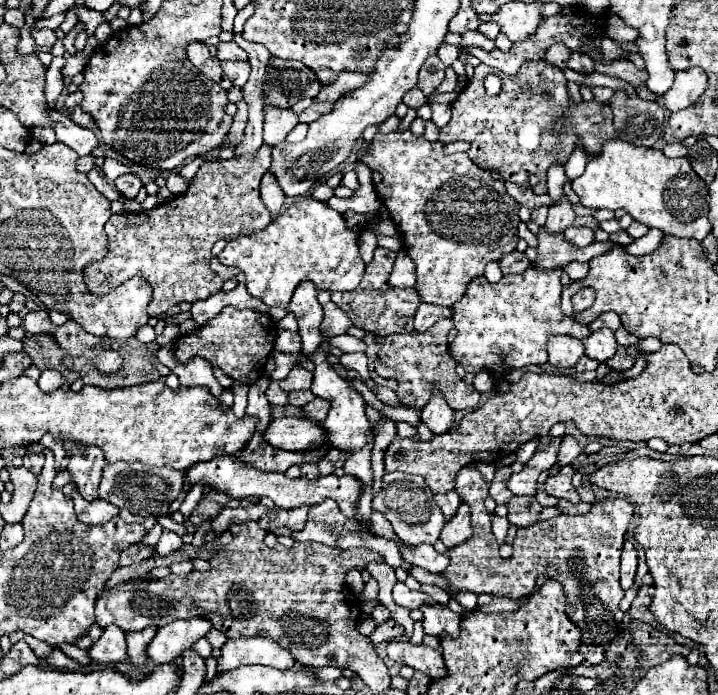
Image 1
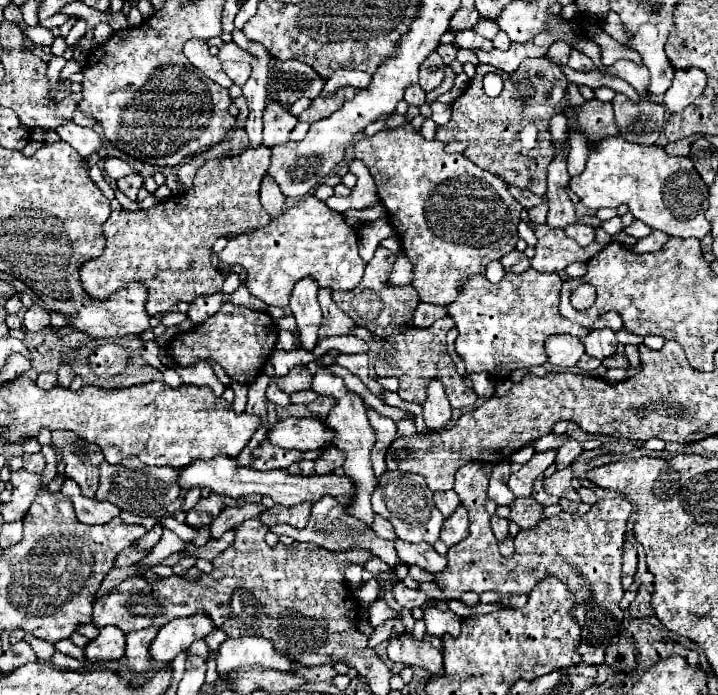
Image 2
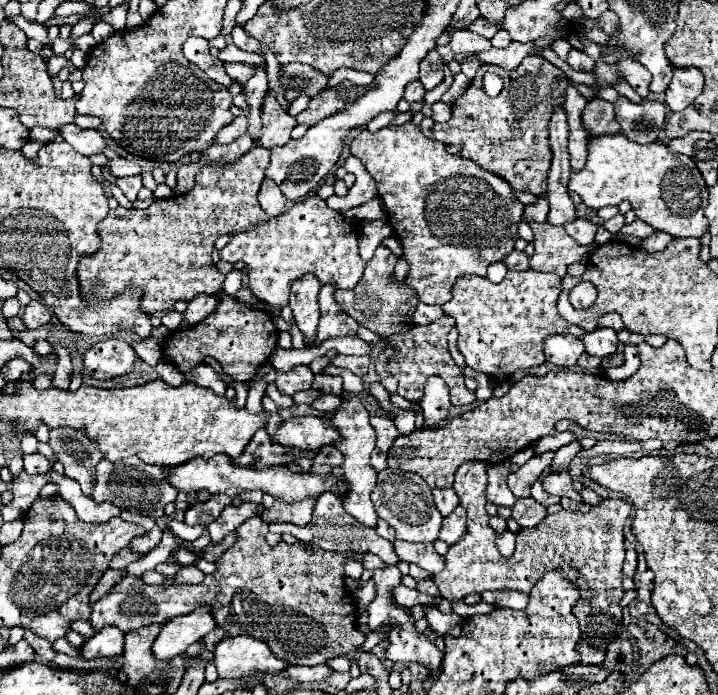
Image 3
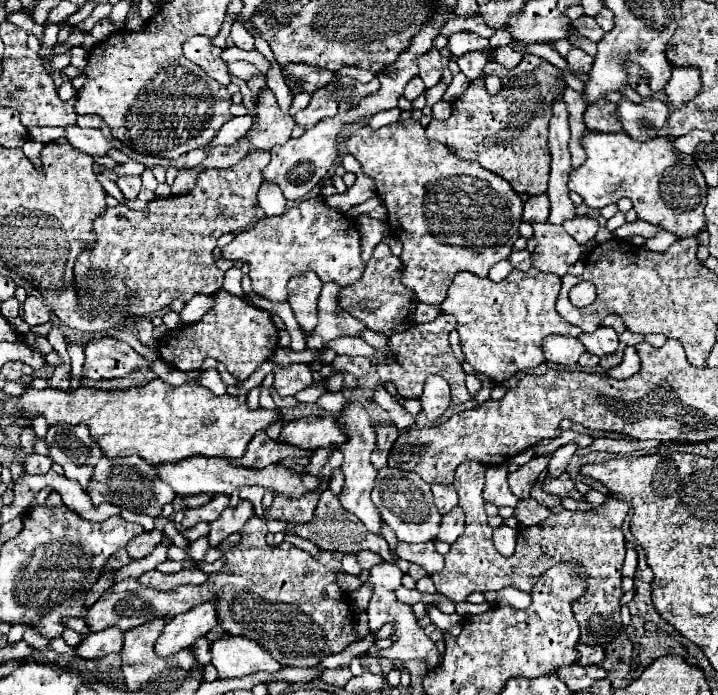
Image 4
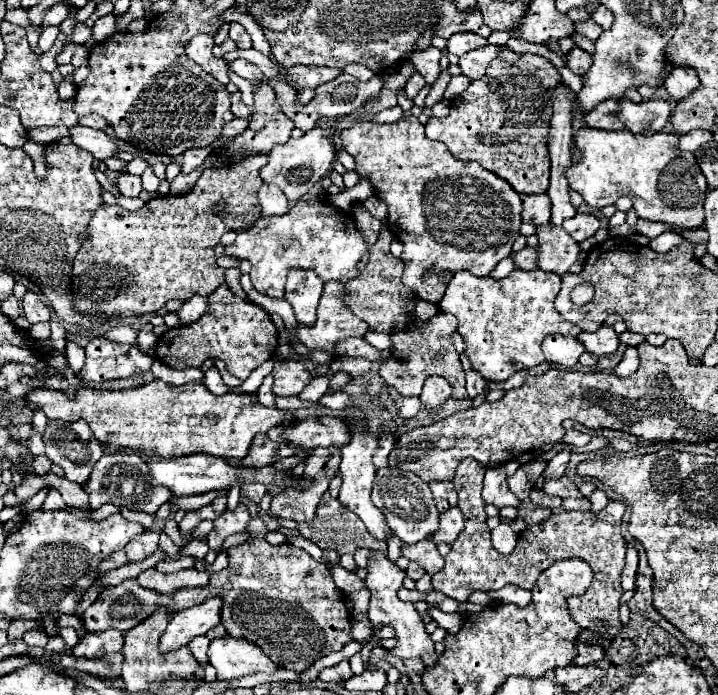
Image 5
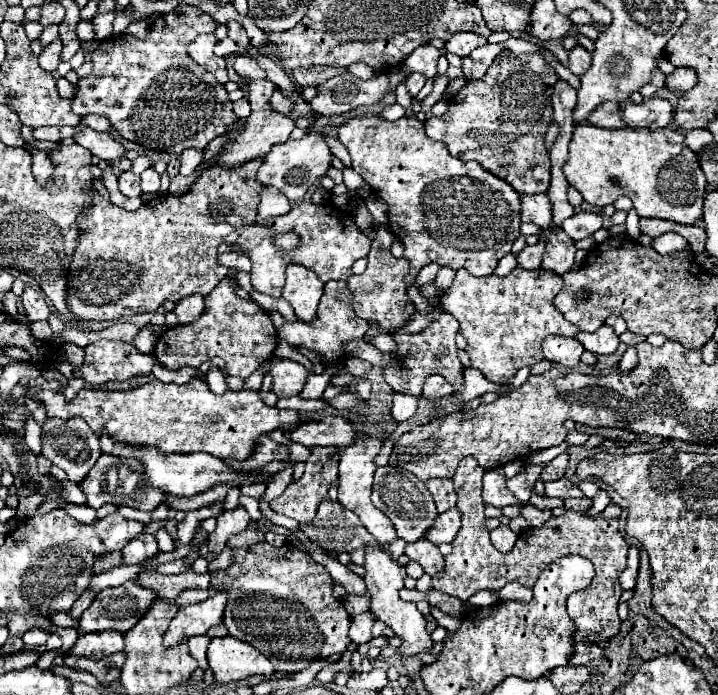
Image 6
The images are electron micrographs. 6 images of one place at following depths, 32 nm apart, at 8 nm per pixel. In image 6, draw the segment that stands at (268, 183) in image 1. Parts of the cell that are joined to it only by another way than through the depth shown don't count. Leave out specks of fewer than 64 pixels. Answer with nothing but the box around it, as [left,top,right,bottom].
[258,186,292,222]

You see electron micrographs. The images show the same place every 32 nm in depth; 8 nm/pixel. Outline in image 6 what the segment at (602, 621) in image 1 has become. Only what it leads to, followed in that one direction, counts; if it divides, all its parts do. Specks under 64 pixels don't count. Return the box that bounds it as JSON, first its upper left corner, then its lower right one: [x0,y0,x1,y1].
[432,456,628,648]

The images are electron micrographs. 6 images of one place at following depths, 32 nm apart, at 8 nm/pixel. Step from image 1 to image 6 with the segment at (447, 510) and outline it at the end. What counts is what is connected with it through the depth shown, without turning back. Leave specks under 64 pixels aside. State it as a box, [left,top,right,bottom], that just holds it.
[426,478,456,512]

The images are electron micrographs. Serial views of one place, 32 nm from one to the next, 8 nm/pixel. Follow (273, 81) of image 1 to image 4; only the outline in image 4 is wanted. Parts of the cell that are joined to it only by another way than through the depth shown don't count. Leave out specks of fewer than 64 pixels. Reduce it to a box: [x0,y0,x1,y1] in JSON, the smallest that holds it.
[282,64,334,96]

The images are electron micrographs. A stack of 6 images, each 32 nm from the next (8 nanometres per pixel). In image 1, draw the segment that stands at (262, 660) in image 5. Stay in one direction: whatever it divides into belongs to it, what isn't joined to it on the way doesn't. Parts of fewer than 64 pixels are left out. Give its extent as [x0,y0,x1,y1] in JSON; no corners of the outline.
[218,638,296,672]

